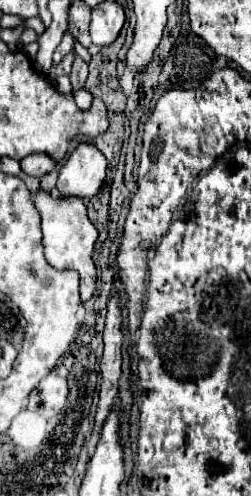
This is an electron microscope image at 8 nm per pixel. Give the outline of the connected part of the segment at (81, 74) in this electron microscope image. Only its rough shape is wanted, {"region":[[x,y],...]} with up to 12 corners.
{"region":[[75,55],[71,79],[73,91],[83,89],[87,63]]}

